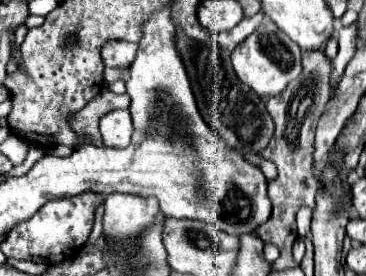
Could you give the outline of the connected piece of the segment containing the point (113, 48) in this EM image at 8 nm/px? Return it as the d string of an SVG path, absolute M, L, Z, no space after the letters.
M110 41L102 47L102 61L106 67L120 67L120 69L128 69L130 63L136 57L136 43L128 43L128 41Z

